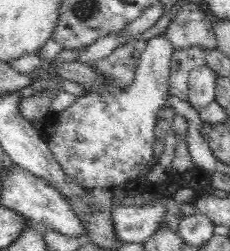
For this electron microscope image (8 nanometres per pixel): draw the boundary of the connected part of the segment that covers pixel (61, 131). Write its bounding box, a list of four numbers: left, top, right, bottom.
[42,33,174,189]

